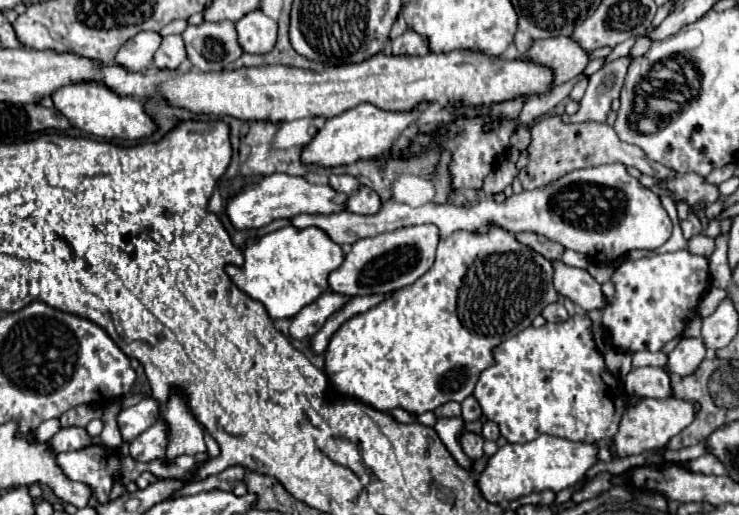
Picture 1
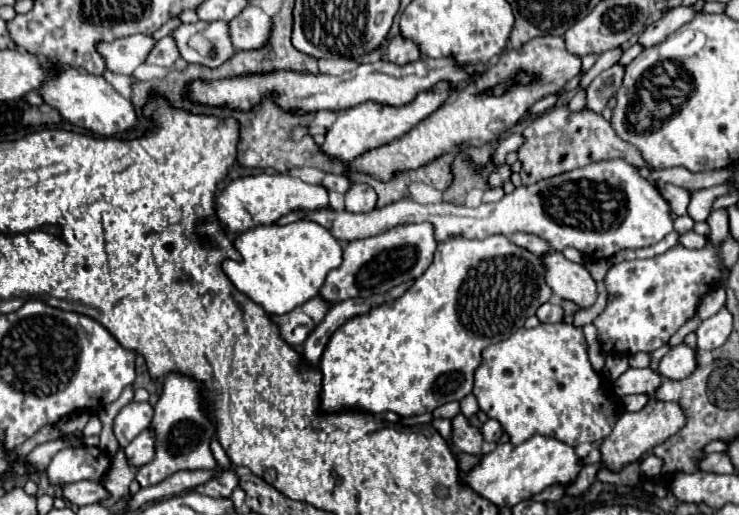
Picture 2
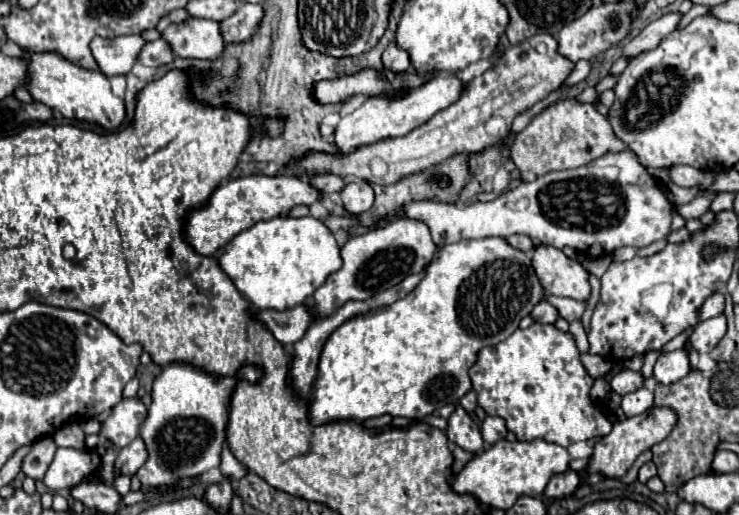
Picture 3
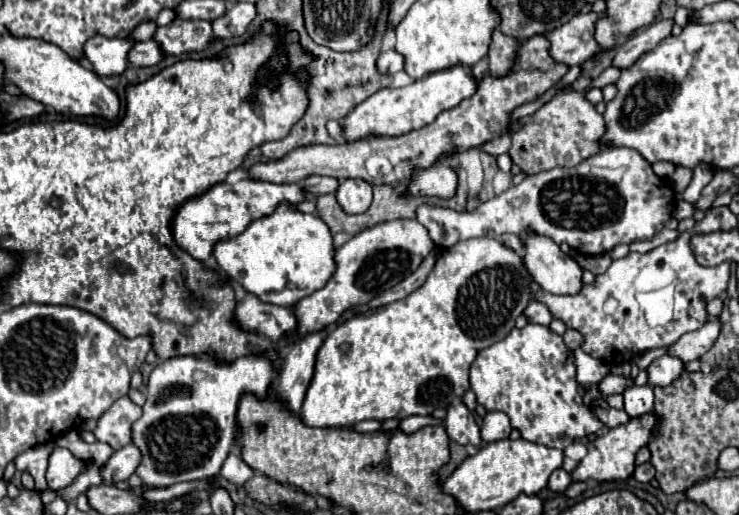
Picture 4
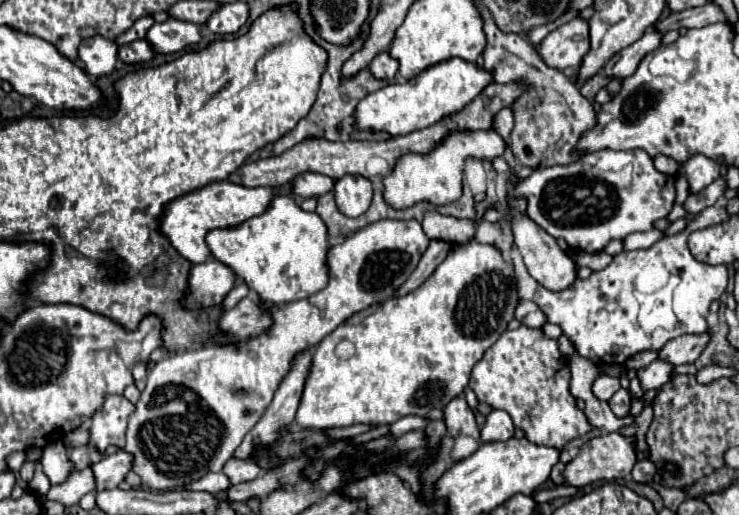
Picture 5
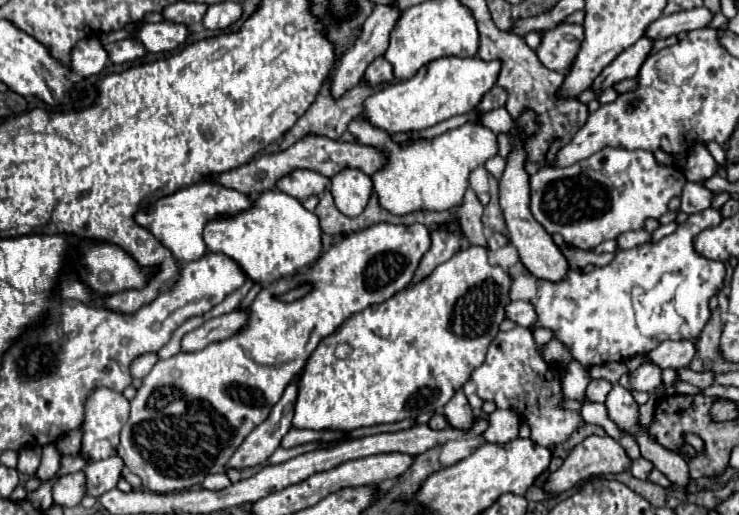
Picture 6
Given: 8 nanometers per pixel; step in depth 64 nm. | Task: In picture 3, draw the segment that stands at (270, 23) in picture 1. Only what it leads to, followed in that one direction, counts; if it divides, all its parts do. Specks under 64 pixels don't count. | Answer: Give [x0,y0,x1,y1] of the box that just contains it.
[222,4,264,44]

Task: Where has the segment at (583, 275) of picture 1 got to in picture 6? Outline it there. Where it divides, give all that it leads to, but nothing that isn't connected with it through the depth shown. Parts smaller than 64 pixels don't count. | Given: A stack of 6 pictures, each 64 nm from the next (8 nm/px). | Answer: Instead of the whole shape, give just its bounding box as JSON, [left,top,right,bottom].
[500,138,570,282]

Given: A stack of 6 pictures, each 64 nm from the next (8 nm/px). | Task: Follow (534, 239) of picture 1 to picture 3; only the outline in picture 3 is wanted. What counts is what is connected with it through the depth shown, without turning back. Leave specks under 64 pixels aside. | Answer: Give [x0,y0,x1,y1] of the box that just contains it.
[506,234,538,252]

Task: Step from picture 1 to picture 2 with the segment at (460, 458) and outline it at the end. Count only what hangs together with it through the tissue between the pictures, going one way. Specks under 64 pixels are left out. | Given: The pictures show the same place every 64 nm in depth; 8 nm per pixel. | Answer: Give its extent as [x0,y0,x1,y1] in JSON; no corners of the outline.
[432,418,452,448]

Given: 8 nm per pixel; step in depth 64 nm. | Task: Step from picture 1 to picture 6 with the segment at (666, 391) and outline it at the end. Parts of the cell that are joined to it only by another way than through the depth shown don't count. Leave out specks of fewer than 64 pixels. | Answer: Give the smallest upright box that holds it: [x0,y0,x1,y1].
[586,380,612,402]

